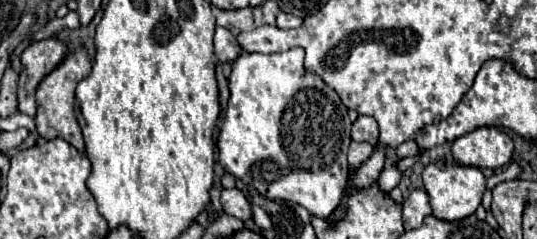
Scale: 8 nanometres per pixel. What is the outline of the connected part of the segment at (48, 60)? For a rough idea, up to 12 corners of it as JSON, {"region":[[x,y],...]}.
{"region":[[57,39],[29,45],[21,55],[17,109],[35,117],[39,81],[65,57]]}

